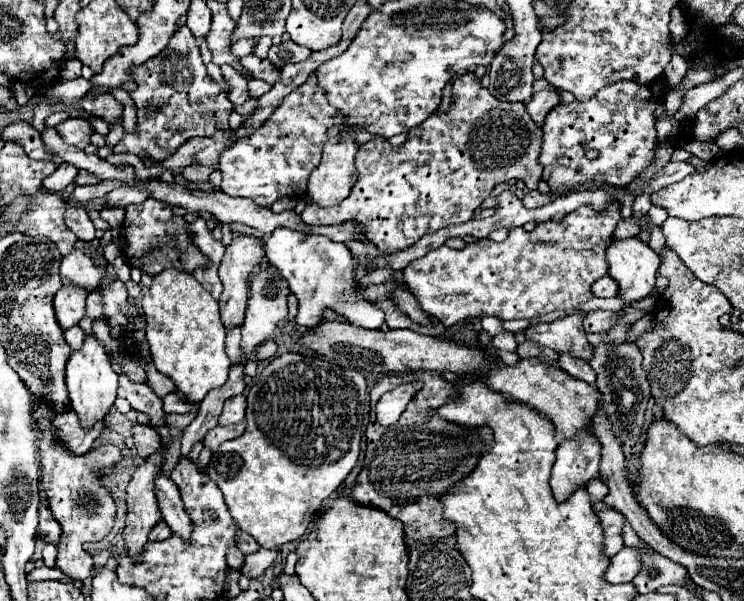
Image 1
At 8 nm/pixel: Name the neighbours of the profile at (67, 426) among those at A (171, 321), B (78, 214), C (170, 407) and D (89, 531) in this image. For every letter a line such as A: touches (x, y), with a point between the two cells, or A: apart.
A: apart
B: apart
C: apart
D: touches (62, 442)

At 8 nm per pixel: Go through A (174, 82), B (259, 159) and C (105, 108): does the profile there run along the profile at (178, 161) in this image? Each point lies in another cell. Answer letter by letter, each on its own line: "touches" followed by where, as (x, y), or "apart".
A: touches (190, 139)
B: touches (219, 156)
C: apart

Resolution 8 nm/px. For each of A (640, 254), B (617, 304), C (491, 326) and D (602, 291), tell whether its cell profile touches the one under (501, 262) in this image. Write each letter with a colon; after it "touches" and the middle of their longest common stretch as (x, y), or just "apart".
A: touches (606, 258)
B: touches (583, 303)
C: touches (492, 316)
D: touches (592, 283)

